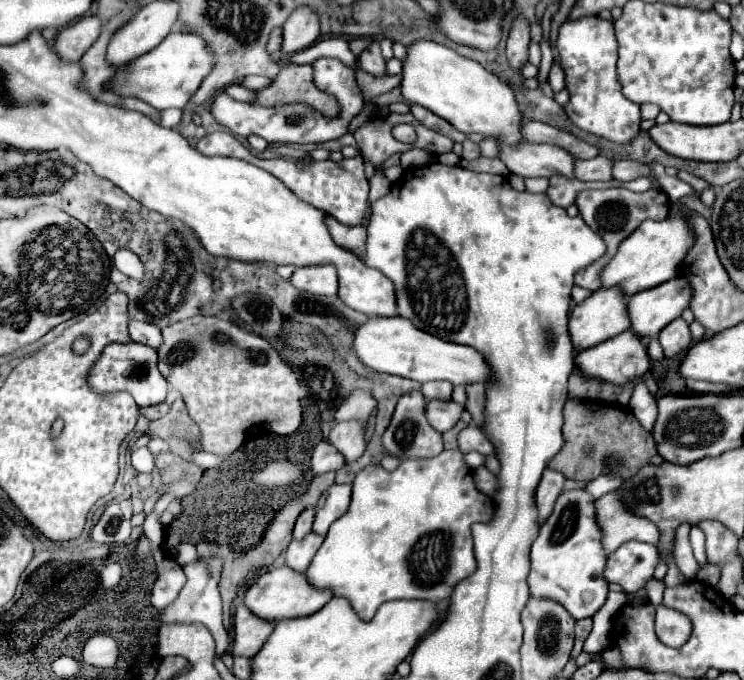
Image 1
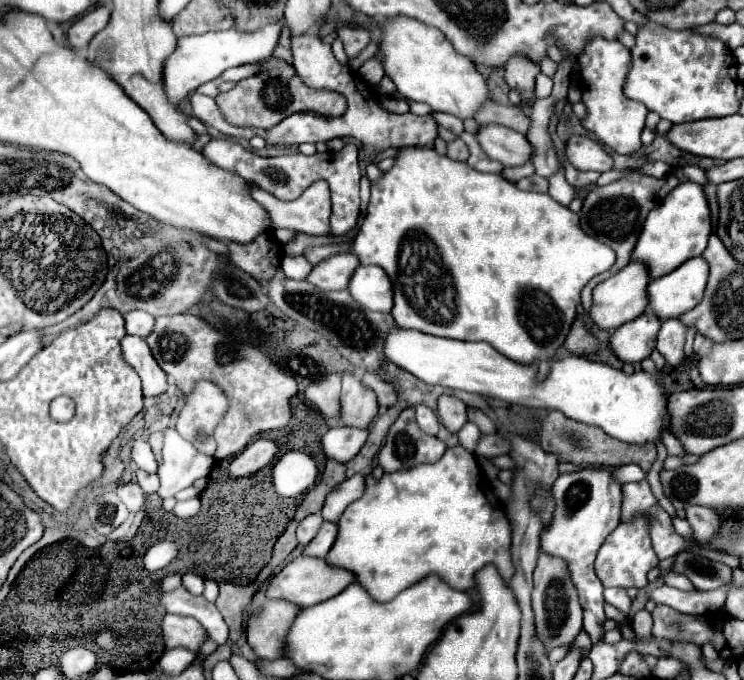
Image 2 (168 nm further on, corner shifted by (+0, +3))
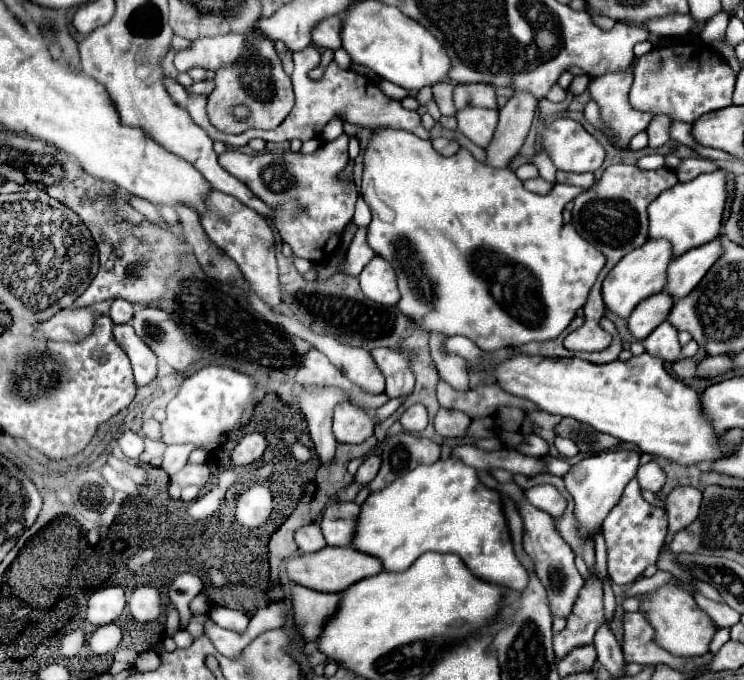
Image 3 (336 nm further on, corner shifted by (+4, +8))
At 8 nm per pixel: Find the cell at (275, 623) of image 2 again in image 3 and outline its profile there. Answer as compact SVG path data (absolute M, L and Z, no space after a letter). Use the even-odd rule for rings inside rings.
M291 587L291 605L293 605L293 619L295 629L305 643L315 641L323 621L335 613L339 603L339 593L319 593L307 587Z

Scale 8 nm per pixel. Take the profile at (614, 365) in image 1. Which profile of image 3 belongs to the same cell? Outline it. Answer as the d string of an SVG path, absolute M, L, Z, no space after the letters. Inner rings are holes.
M665 291L651 295L651 299L641 301L641 305L637 305L637 309L633 309L631 317L627 319L627 327L629 333L637 339L643 341L647 335L651 335L651 331L667 319L667 313L671 311L673 299L667 297Z

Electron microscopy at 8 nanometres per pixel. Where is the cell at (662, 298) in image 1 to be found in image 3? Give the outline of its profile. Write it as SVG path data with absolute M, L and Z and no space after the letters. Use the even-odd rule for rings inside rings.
M711 241L703 245L703 249L691 249L691 253L683 253L679 261L671 261L667 267L667 285L665 291L671 295L671 299L687 297L697 283L703 279L703 275L709 271L709 267L719 259L719 241Z

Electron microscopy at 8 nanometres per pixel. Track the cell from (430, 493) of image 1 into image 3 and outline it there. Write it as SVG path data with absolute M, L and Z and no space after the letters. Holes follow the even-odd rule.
M455 455L439 459L431 465L419 465L413 471L407 471L403 477L397 477L391 485L373 491L365 499L365 503L361 503L351 547L371 557L377 557L383 565L383 571L389 573L403 573L425 551L437 551L459 555L461 561L467 565L467 569L487 583L495 583L513 591L521 591L527 585L527 571L513 551L499 493L495 489L487 489L479 481L477 471L465 465Z

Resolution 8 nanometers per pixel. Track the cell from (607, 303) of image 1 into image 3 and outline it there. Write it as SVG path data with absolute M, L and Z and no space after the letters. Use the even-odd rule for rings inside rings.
M647 241L643 247L627 253L605 277L603 281L603 303L607 311L619 315L619 317L629 317L631 311L647 297L653 293L663 291L665 285L665 271L671 261L671 245L667 241Z

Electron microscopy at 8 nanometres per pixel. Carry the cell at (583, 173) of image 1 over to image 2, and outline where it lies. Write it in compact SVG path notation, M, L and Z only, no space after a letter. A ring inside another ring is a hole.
M565 164L565 178L573 188L583 188L583 186L595 184L599 178L599 172L579 172L573 166Z

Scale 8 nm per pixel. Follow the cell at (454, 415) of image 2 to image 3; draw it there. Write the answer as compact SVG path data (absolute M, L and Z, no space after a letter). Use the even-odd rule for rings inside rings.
M441 407L435 415L435 431L443 437L463 437L469 423L471 423L471 417L457 409Z

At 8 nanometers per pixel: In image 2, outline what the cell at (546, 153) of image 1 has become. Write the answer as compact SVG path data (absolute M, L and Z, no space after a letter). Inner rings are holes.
M479 126L477 142L489 158L501 162L503 166L521 166L533 156L533 148L527 138L507 126Z

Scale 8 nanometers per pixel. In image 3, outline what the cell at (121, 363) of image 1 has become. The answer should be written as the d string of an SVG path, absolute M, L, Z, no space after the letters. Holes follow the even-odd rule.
M115 325L113 329L115 341L119 347L129 355L133 373L135 373L135 385L149 385L157 375L157 357L151 353L151 349L135 335L131 325Z

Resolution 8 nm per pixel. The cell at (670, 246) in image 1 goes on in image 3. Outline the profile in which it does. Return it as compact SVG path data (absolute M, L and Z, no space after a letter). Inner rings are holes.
M725 171L699 175L691 181L677 183L663 191L649 207L649 239L667 239L673 259L689 249L713 241L721 231L721 215L725 205Z

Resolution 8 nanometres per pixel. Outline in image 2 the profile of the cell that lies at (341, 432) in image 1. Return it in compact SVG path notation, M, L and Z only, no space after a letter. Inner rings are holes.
M343 374L343 392L341 392L341 422L345 426L367 428L377 416L379 402L371 390L367 390L357 374Z

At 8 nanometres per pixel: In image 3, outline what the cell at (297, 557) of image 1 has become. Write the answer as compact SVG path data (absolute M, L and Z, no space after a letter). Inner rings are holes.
M335 501L325 507L323 519L321 519L321 531L323 531L327 545L335 545L335 547L351 545L357 513L359 513L357 503Z

